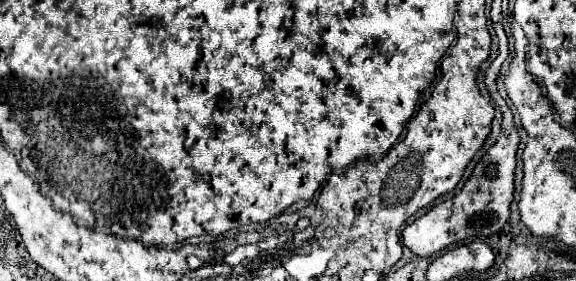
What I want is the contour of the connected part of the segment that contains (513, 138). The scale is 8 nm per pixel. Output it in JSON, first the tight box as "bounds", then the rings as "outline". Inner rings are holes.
{"bounds":[402,39,520,257],"outline":[[[500,39],[500,51],[498,57],[492,61],[492,65],[484,73],[484,85],[488,87],[490,97],[496,101],[496,105],[502,111],[502,131],[500,137],[496,139],[494,145],[488,147],[486,155],[478,161],[474,167],[470,179],[464,183],[464,187],[458,195],[454,195],[448,201],[442,201],[438,207],[432,207],[428,213],[424,213],[420,219],[416,219],[412,225],[408,225],[402,233],[404,245],[410,247],[416,255],[430,257],[432,253],[438,253],[446,249],[452,243],[460,243],[468,237],[488,237],[494,233],[500,233],[504,223],[508,221],[510,215],[510,203],[512,203],[512,193],[514,193],[514,167],[516,167],[516,151],[520,143],[520,133],[514,127],[512,113],[506,107],[504,99],[496,91],[496,77],[500,71],[500,65],[508,57],[508,39]],[[494,165],[494,171],[490,167]]]}

